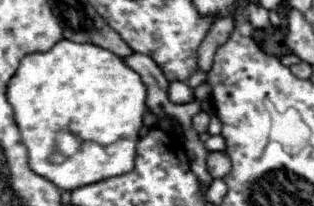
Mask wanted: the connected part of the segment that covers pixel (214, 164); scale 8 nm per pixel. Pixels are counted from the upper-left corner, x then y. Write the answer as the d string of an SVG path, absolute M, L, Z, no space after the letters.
M210 151L208 153L206 165L208 165L208 173L212 177L224 177L232 169L230 157L226 153L218 153L218 151Z

